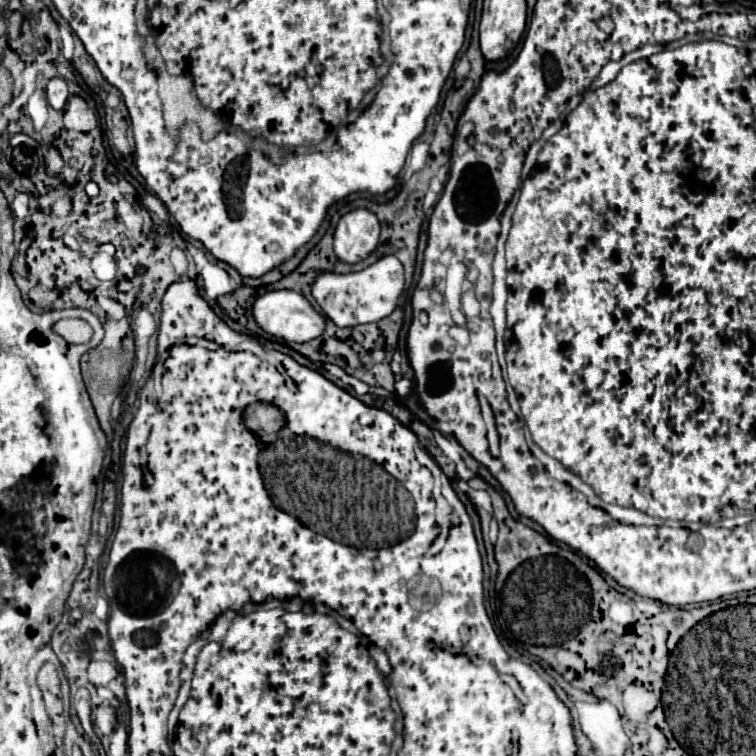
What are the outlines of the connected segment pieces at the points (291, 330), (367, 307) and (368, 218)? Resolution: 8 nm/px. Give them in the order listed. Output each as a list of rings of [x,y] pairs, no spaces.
[[[276,290],[262,294],[254,306],[254,318],[262,330],[276,338],[284,338],[286,342],[310,342],[324,334],[326,318],[314,310],[314,306],[306,300],[306,296],[292,290]]]
[[[384,256],[372,266],[350,272],[350,274],[334,274],[324,272],[316,278],[312,286],[312,294],[322,306],[322,312],[340,328],[370,324],[386,318],[396,308],[398,298],[404,292],[404,266],[396,256]]]
[[[354,210],[340,218],[334,232],[334,254],[346,264],[366,260],[378,246],[380,222],[370,210]]]

